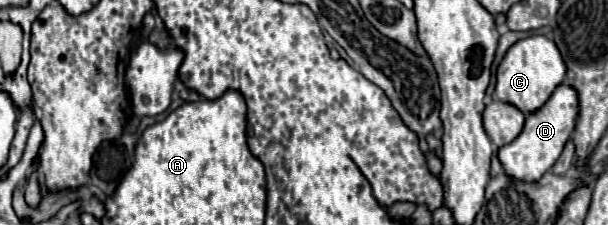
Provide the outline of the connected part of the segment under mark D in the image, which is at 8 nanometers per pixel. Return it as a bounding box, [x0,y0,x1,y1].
[499,84,579,182]

